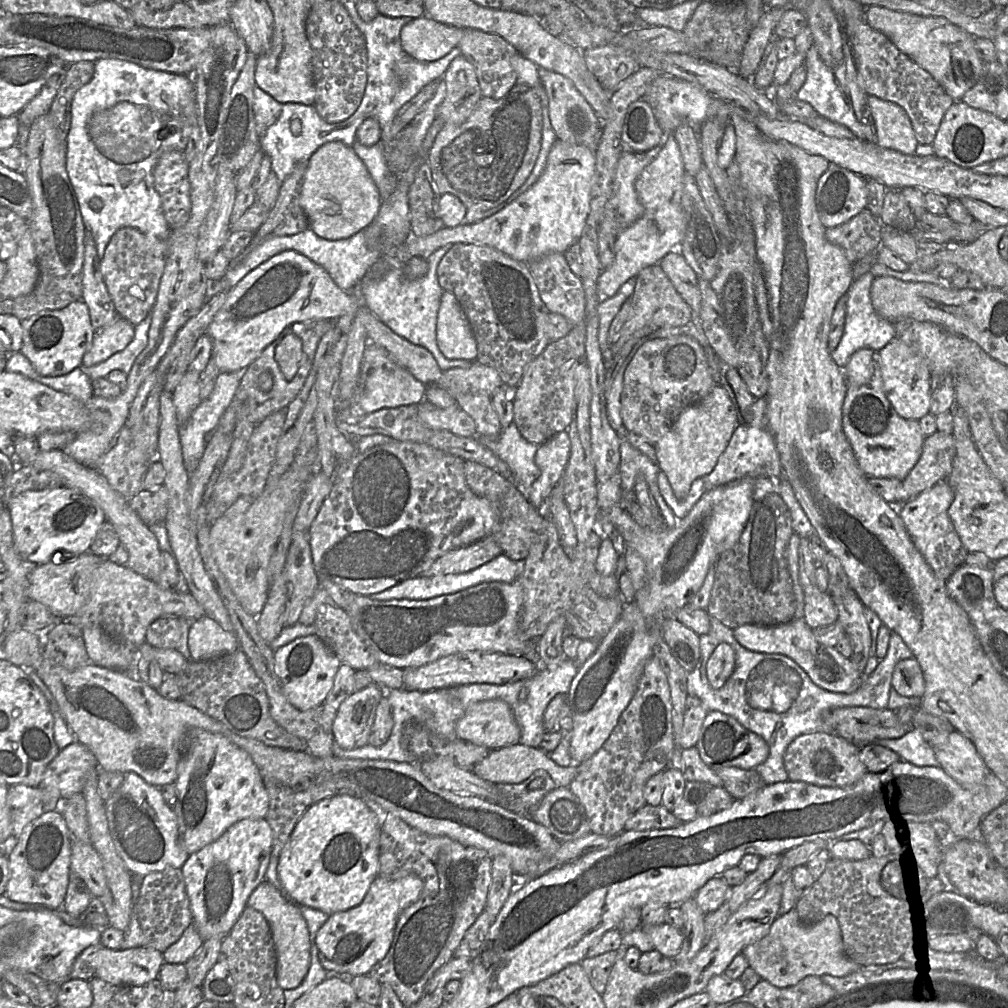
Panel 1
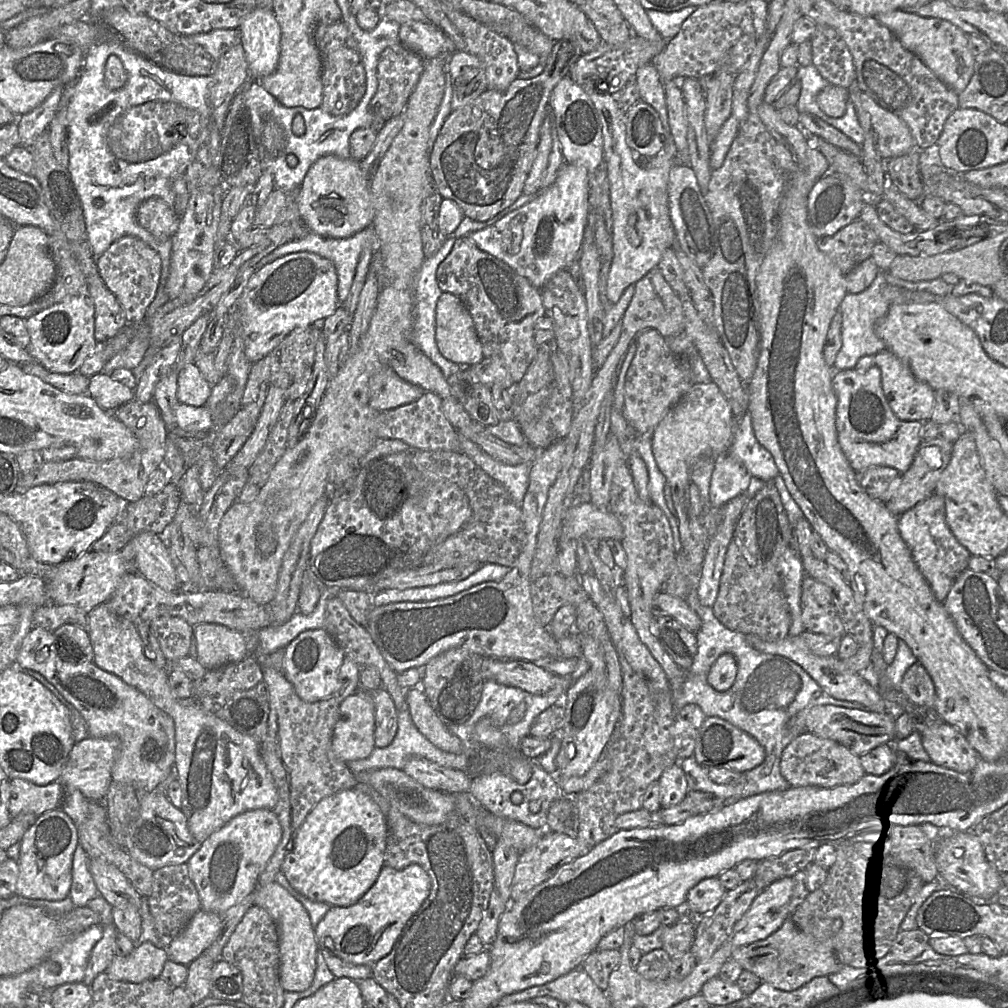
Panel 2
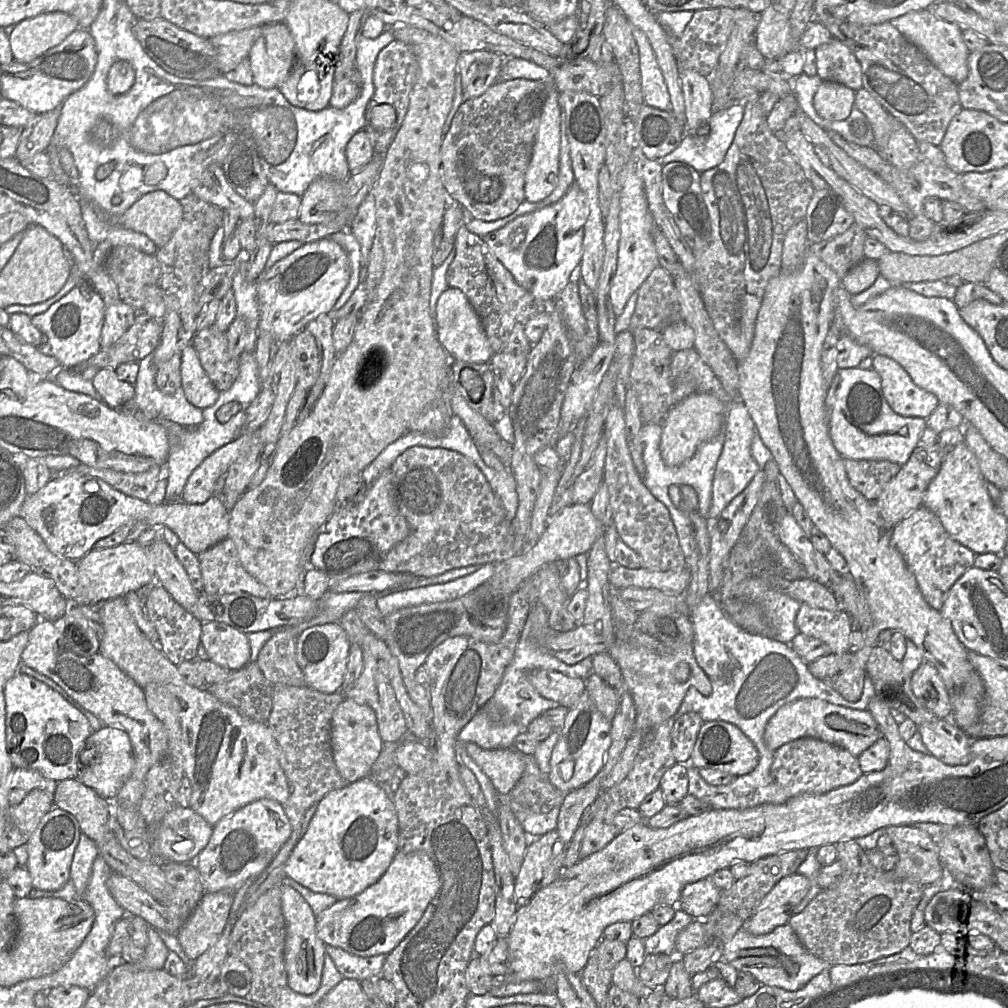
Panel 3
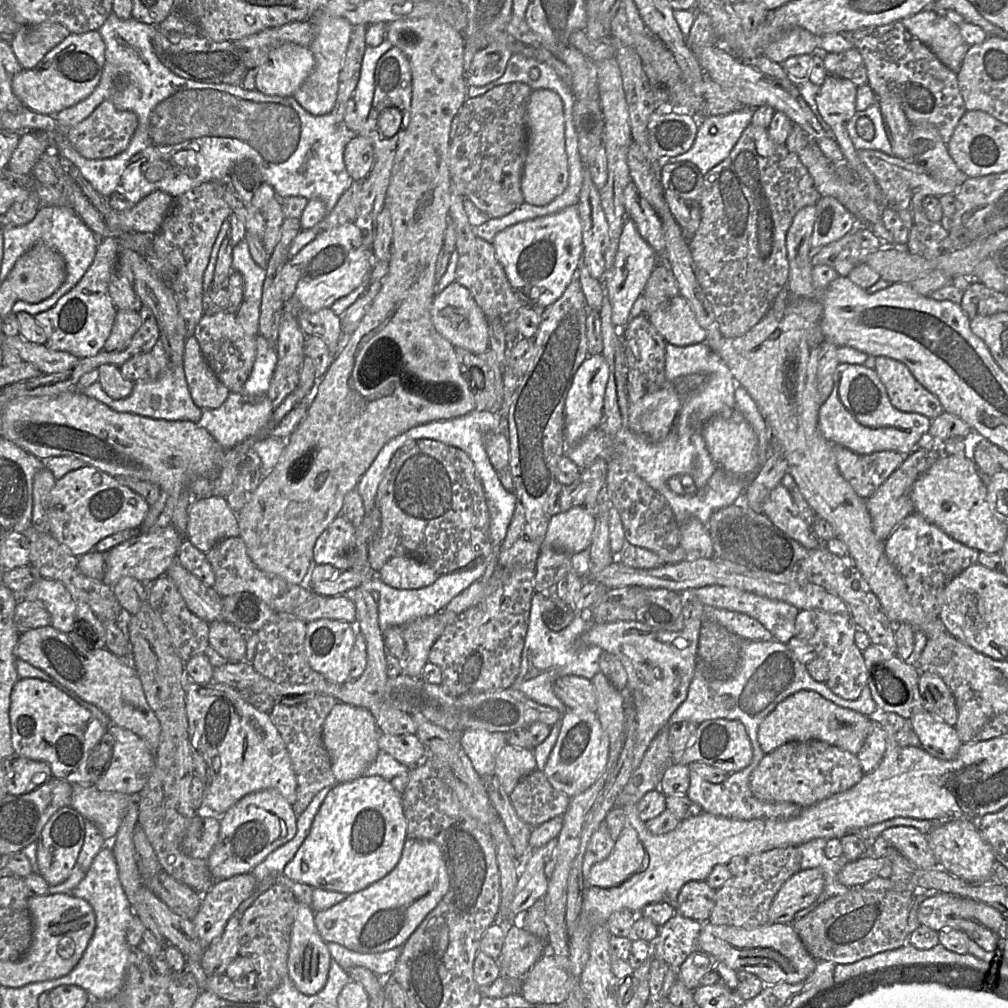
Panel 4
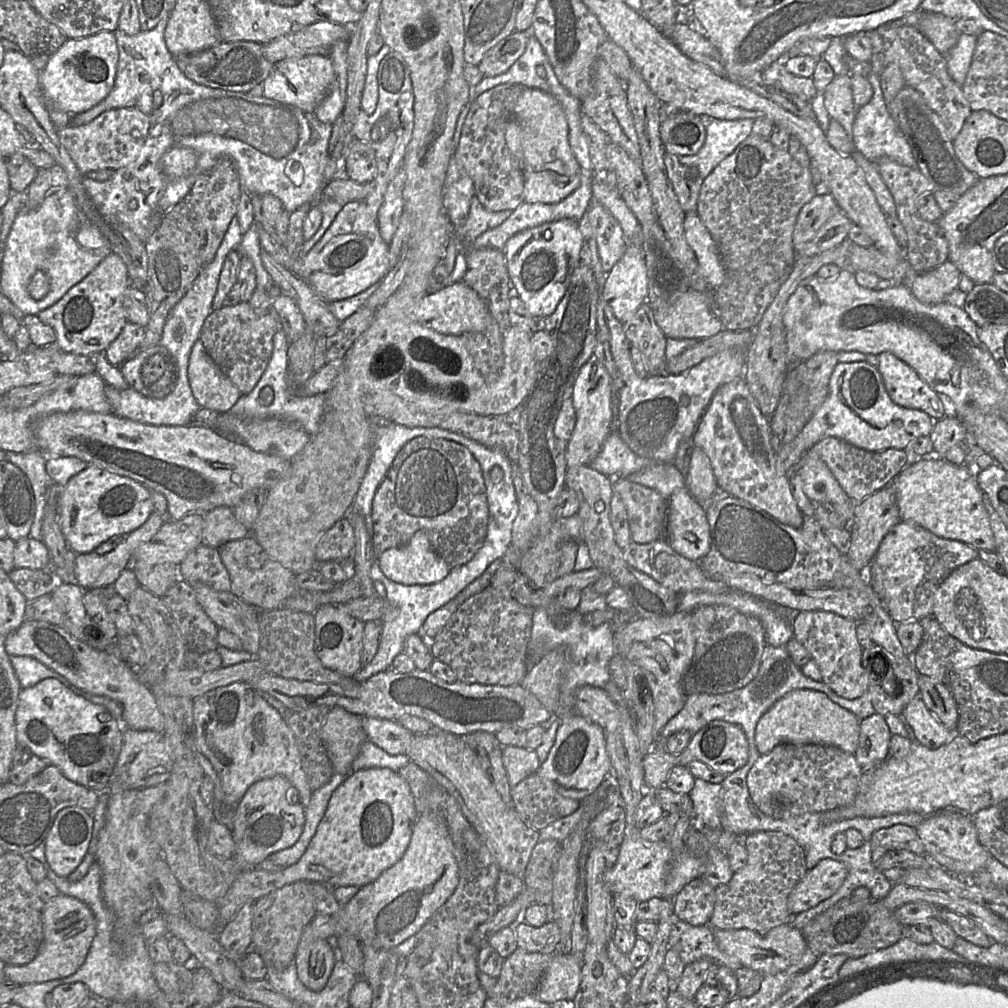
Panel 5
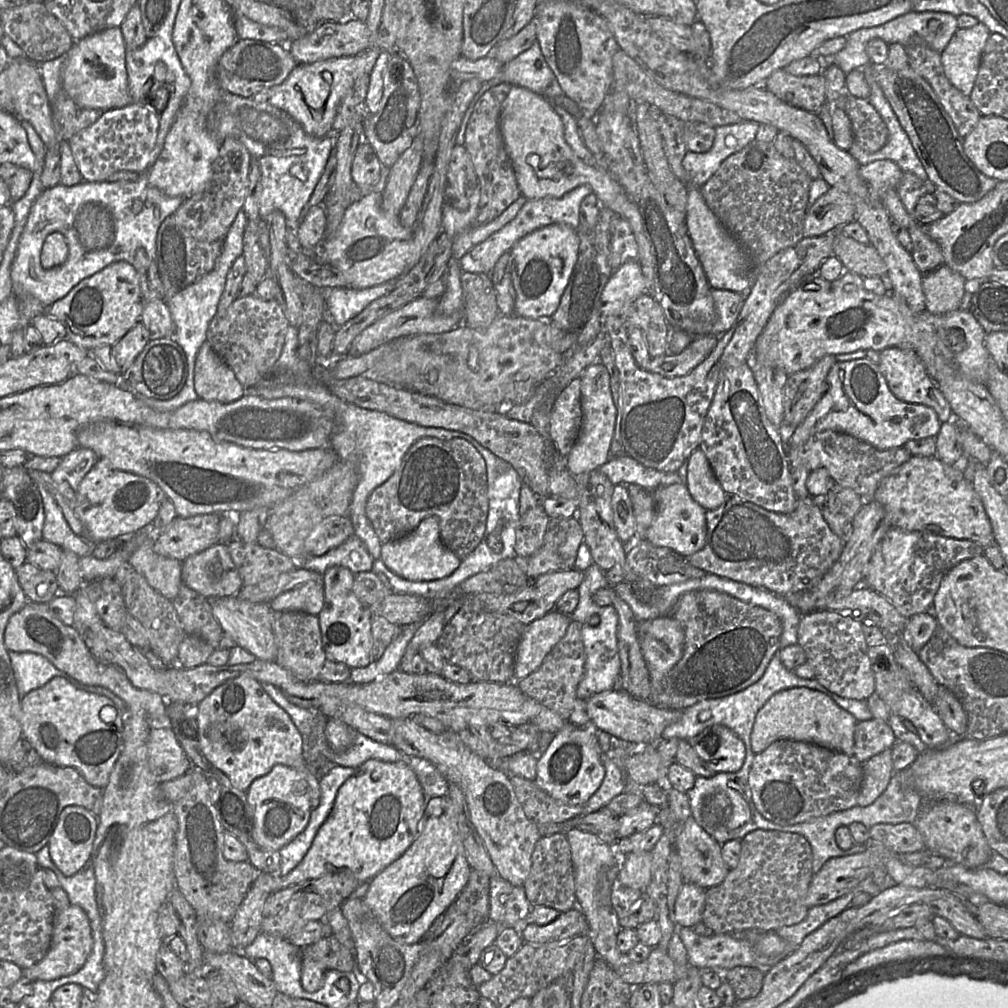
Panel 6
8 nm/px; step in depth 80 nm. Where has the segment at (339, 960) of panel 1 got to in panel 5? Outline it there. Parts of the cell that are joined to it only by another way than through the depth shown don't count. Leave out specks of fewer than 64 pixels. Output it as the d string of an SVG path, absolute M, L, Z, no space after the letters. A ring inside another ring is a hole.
M424 811L418 816L409 845L394 865L374 881L360 887L338 912L317 914L311 921L320 939L349 933L361 942L392 949L415 935L455 891L459 881L452 840L443 815Z

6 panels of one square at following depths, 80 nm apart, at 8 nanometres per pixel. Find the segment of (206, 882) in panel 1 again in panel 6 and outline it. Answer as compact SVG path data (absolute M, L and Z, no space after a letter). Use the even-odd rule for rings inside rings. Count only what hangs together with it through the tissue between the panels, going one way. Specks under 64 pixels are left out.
M282 764L251 783L247 801L254 814L253 839L267 850L280 850L292 841L306 827L312 810L305 773Z

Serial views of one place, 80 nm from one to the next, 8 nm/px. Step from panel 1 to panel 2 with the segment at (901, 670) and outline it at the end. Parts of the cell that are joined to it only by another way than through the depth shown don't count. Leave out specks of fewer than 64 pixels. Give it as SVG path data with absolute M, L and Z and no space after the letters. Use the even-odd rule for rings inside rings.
M916 662L905 672L900 690L912 702L920 705L934 708L936 701L936 691L933 681L920 663Z

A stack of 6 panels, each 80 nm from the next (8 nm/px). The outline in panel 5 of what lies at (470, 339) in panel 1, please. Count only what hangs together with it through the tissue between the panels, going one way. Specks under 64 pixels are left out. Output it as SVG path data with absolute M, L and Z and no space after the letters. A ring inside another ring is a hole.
M462 281L452 282L437 292L424 295L409 311L409 318L446 335L482 332L488 325L488 311L485 300Z

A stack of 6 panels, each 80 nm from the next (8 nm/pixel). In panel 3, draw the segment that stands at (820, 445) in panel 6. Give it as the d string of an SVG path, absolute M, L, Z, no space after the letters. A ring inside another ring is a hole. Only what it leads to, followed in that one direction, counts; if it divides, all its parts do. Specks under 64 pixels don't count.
M844 458L844 465L851 485L870 501L878 499L883 488L901 469L901 465L887 460Z

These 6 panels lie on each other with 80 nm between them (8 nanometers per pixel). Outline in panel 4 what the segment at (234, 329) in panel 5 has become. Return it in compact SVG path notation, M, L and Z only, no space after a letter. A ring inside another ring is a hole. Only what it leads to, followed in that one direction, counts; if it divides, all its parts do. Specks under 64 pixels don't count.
M224 310L212 315L203 315L196 327L195 338L218 379L230 392L240 393L255 362L257 336L248 335L238 323L236 314Z

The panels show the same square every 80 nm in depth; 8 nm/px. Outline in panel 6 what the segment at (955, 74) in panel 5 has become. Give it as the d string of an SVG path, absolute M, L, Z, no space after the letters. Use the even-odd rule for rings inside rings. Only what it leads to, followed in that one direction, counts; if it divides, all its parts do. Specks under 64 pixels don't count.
M980 22L971 28L958 28L941 53L946 77L965 96L972 92L990 34L990 30Z

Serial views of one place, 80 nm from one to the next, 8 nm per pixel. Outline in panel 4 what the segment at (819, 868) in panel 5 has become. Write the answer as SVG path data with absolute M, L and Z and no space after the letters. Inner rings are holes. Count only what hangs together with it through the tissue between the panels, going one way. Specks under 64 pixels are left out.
M819 868L800 870L786 880L772 900L768 924L791 923L795 914L812 904L824 887Z

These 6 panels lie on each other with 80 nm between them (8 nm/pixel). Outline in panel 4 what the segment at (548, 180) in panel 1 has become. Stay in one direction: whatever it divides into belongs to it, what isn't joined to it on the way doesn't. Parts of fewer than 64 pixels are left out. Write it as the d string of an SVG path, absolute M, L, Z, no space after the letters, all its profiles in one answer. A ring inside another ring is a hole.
M577 205L546 216L516 223L497 233L492 242L512 287L533 307L546 309L555 303L581 268L583 258L583 225Z

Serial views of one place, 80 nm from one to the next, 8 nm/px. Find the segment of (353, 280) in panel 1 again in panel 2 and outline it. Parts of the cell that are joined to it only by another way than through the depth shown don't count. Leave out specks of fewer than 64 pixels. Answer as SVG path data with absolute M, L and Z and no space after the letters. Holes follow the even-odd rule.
M373 224L348 238L322 237L310 231L304 237L289 241L277 247L272 252L264 256L255 265L255 270L257 271L263 266L290 253L311 252L311 253L317 254L323 258L330 260L336 268L337 279L338 279L337 296L338 296L338 301L341 304L346 300L350 292L353 280L356 275L356 270L357 270L357 265L359 262L360 254L366 246L370 246L373 248L374 255L380 254L379 253L379 240L378 240L378 236L377 236L377 233L375 231Z

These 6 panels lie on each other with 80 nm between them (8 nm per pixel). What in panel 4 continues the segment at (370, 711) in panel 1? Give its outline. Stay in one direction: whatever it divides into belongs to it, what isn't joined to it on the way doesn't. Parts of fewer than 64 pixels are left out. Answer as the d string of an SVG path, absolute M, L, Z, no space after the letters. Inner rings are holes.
M346 703L333 706L323 724L323 743L329 754L332 771L338 783L363 775L380 751L379 730L369 710Z

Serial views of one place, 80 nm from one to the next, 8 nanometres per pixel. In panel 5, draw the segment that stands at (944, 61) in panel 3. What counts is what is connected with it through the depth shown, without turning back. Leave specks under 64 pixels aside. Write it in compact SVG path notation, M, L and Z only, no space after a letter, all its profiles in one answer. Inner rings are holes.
M921 11L915 27L944 56L957 43L961 34L954 19L937 12Z

